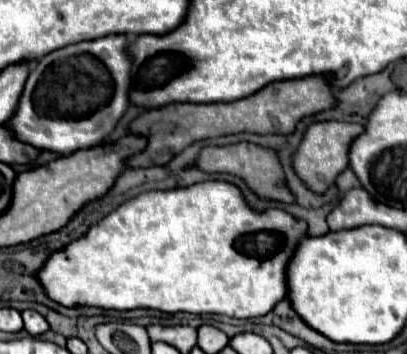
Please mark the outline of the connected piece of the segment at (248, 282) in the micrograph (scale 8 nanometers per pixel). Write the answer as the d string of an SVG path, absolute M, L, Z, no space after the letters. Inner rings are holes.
M204 181L204 183L196 183L192 187L180 187L180 189L170 189L170 191L148 191L138 197L132 197L130 201L122 203L112 213L108 213L104 219L100 219L96 225L92 225L92 229L88 229L86 235L68 243L62 251L50 253L46 263L42 265L42 269L36 273L36 279L52 301L56 301L68 309L78 307L78 305L80 307L98 307L98 309L106 309L106 311L110 311L110 309L114 309L114 311L158 309L164 313L186 311L186 313L198 313L198 315L214 313L214 315L226 315L226 317L236 317L236 319L250 319L250 317L266 315L268 311L274 309L274 305L280 299L286 297L286 275L284 275L286 263L302 237L306 237L304 221L298 221L280 209L268 209L264 213L256 213L244 203L244 197L236 185L226 183L226 181Z

